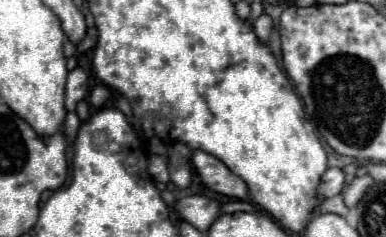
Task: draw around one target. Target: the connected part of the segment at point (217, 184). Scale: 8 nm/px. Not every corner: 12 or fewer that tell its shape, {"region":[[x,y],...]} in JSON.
{"region":[[193,151],[201,181],[213,191],[247,199],[247,185],[223,161]]}

